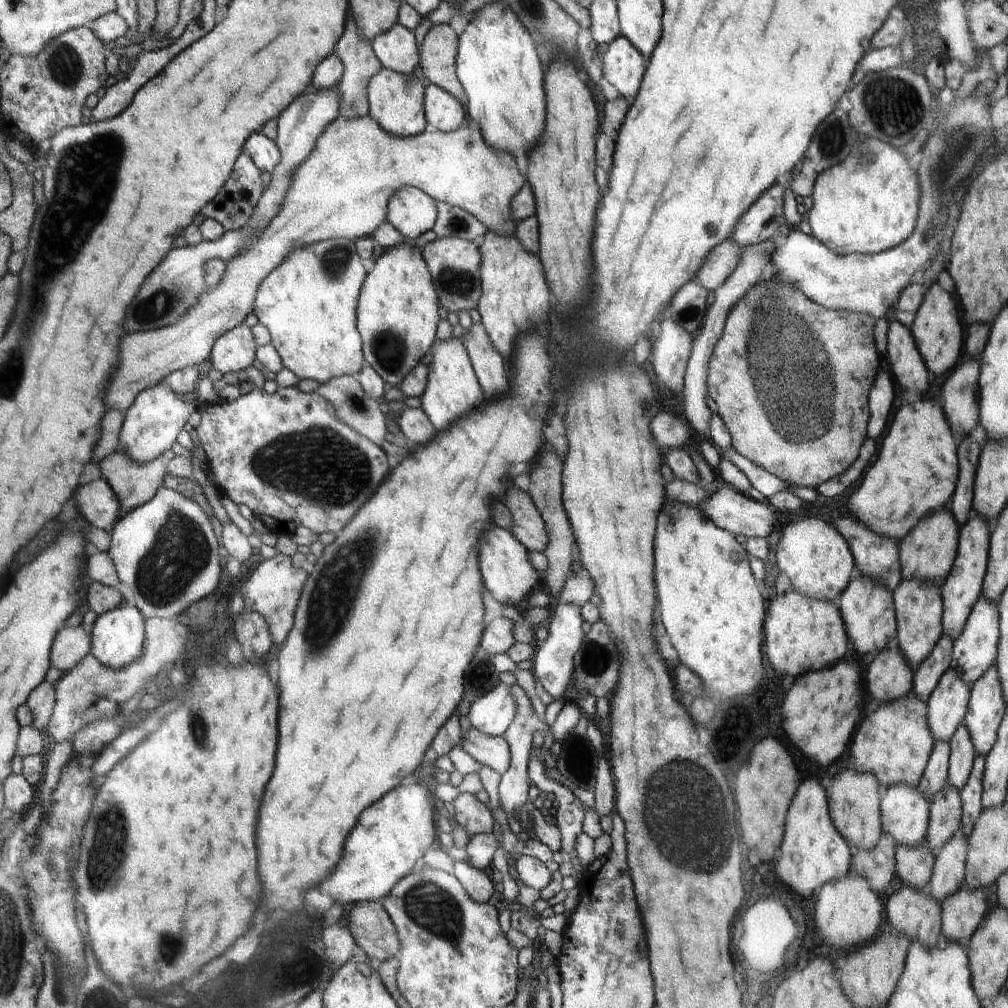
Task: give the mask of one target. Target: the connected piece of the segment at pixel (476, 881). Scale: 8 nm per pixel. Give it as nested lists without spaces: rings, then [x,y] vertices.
[[[455,862],[453,876],[464,886],[465,890],[475,901],[491,901],[495,892],[495,884],[490,878],[489,872],[484,872],[472,867],[466,862]]]

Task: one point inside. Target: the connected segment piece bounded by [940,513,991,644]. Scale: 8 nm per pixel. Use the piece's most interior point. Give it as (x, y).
(960, 593)

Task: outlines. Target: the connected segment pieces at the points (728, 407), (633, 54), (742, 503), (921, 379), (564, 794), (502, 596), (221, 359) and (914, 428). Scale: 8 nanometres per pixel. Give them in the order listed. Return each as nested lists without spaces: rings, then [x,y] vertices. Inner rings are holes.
[[[774,275],[752,286],[732,308],[708,363],[708,395],[716,404],[719,416],[731,434],[736,452],[783,482],[812,489],[846,472],[858,458],[866,440],[866,422],[870,418],[868,390],[876,380],[880,364],[876,354],[877,346],[874,346],[874,322],[876,318],[870,314],[842,309],[828,310],[812,302],[811,298],[806,298],[792,284],[780,282]],[[806,330],[808,366],[800,366],[802,354],[798,356],[798,350],[802,352],[802,346],[806,346]],[[790,344],[800,348],[788,350]],[[788,360],[792,360],[794,368],[790,378],[762,378],[782,376],[780,372],[784,372],[784,364]]]
[[[620,36],[616,40],[610,42],[608,50],[604,54],[602,60],[603,77],[612,84],[614,95],[624,96],[624,98],[634,98],[640,90],[642,84],[642,74],[644,74],[644,54],[628,38]]]
[[[731,488],[710,494],[698,508],[715,526],[731,534],[766,538],[774,526],[774,514],[767,501],[759,503]]]
[[[898,321],[890,322],[889,325],[885,364],[892,378],[898,380],[898,384],[906,390],[926,392],[926,388],[930,386],[928,368],[920,356],[910,329]]]
[[[538,749],[532,750],[532,758],[527,772],[536,787],[544,793],[548,793],[555,803],[558,811],[555,828],[562,835],[560,850],[564,850],[571,860],[578,860],[575,845],[577,837],[583,832],[583,821],[586,818],[583,806],[568,787],[545,775],[543,764],[537,762],[535,758],[539,752]]]
[[[490,526],[482,532],[480,546],[478,546],[478,566],[482,566],[482,580],[484,586],[492,592],[494,598],[504,604],[521,604],[521,608],[528,608],[528,594],[538,583],[538,574],[530,566],[526,548],[509,532],[508,529]]]
[[[242,323],[224,334],[213,348],[211,362],[221,373],[245,371],[254,362],[254,338],[250,328]]]
[[[918,398],[898,408],[876,462],[866,470],[860,488],[850,498],[850,508],[874,533],[899,541],[925,516],[948,507],[957,478],[956,440],[939,398],[934,402]]]

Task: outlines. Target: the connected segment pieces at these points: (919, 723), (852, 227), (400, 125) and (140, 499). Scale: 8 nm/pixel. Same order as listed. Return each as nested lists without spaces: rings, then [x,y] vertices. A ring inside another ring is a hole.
[[[911,694],[903,703],[884,703],[870,710],[872,716],[864,718],[852,744],[856,771],[876,775],[881,784],[881,792],[896,784],[918,786],[936,745],[926,722],[926,704]]]
[[[866,138],[854,146],[854,154],[826,169],[814,183],[813,206],[807,212],[811,235],[830,247],[847,254],[874,254],[893,249],[906,241],[916,229],[921,210],[920,184],[908,158],[894,146]],[[856,188],[864,188],[860,196]]]
[[[382,68],[381,72],[372,78],[368,88],[369,115],[376,119],[382,130],[390,134],[410,137],[424,133],[424,86],[416,76],[406,76]]]
[[[119,449],[112,458],[104,458],[102,460],[102,472],[106,474],[107,481],[113,486],[113,490],[122,504],[122,517],[128,516],[130,512],[134,512],[137,508],[148,504],[156,498],[160,492],[160,488],[165,485],[166,476],[169,469],[165,462],[164,456],[150,462],[150,464],[140,464],[136,460],[132,460],[128,454]]]

